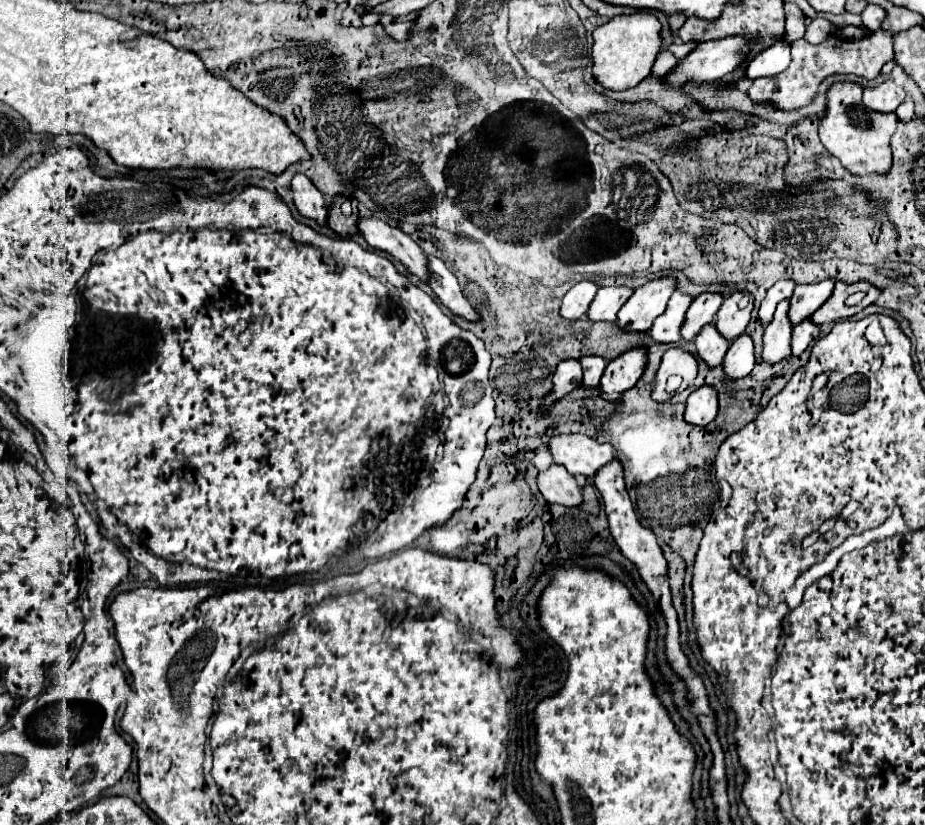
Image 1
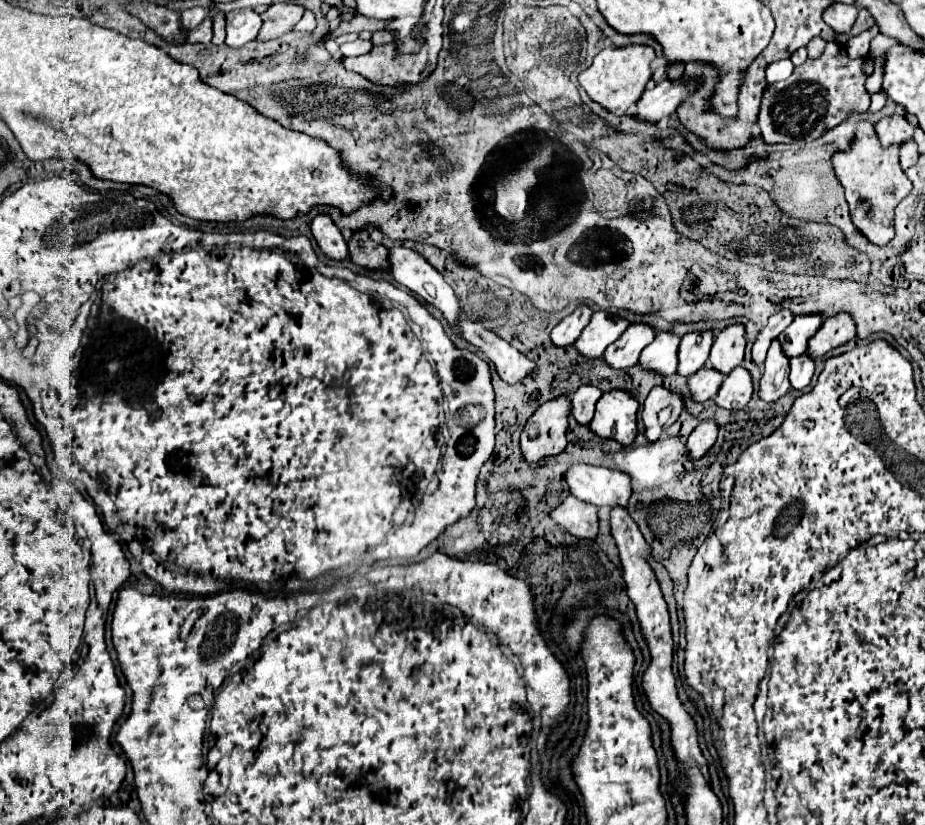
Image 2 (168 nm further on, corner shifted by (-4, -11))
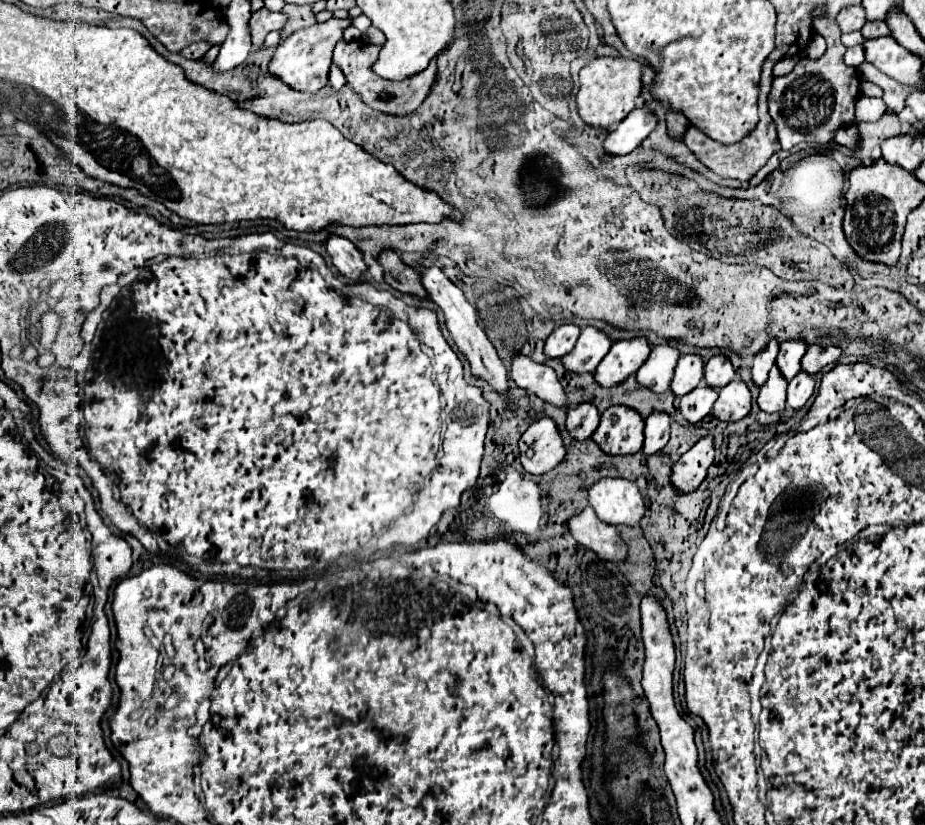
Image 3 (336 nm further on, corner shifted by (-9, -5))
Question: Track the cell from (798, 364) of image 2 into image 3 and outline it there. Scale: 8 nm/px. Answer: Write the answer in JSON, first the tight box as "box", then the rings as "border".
{"box":[787,370,815,410],"border":[[[799,370],[787,388],[787,406],[793,410],[803,408],[815,390],[815,378],[805,370]]]}

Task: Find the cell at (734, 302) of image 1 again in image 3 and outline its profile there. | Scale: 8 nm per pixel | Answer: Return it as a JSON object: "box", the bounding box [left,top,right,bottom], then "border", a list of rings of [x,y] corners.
{"box":[705,354,735,388],"border":[[[717,354],[705,364],[705,384],[713,388],[723,388],[733,378],[735,378],[735,368],[727,356]]]}

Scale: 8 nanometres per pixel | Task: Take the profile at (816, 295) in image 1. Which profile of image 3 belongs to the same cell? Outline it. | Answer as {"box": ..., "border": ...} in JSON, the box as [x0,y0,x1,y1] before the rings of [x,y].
{"box":[777,338,807,378],"border":[[[791,338],[787,342],[781,342],[781,350],[777,356],[777,366],[781,370],[781,374],[785,374],[785,378],[793,378],[793,374],[797,374],[797,370],[801,370],[801,358],[807,350],[807,344],[803,338]]]}

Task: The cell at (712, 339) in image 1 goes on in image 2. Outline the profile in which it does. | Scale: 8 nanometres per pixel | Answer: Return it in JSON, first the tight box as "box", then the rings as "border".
{"box":[688,368,724,402],"border":[[[702,368],[696,374],[688,378],[688,388],[690,388],[690,398],[694,402],[706,402],[716,396],[724,376],[712,368]]]}

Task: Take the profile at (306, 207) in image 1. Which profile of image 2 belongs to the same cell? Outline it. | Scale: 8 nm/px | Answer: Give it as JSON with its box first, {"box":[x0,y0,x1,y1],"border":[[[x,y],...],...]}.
{"box":[312,214,348,262],"border":[[[322,214],[322,216],[316,216],[312,220],[312,236],[318,244],[318,248],[332,260],[340,262],[340,260],[346,260],[348,258],[348,244],[346,240],[342,238],[340,230],[336,228],[336,224],[330,220],[330,216]]]}

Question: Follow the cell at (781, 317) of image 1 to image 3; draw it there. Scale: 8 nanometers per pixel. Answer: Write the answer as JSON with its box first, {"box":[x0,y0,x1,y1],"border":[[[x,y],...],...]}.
{"box":[757,364,789,414],"border":[[[775,364],[771,368],[771,372],[769,372],[767,382],[761,386],[761,392],[759,392],[759,398],[757,398],[759,408],[769,412],[769,414],[785,410],[785,404],[787,404],[787,384],[789,382],[785,380],[785,376],[781,374],[781,370]]]}

